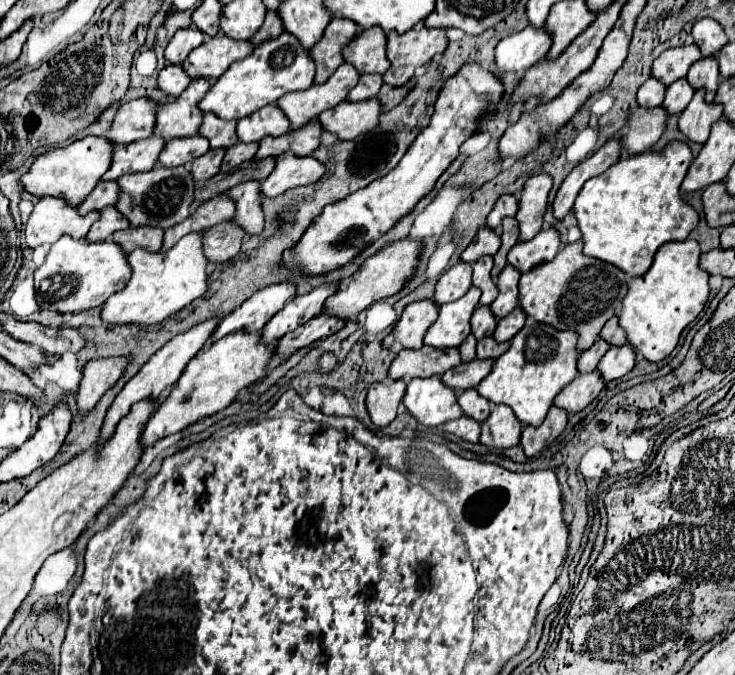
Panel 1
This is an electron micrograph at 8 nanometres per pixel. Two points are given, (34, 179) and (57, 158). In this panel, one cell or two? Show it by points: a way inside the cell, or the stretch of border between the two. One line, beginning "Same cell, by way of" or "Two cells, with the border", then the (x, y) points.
Same cell, by way of (46, 170)

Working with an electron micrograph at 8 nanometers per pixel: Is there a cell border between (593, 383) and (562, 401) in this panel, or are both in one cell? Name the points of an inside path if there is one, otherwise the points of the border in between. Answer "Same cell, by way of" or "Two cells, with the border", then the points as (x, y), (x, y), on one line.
Same cell, by way of (576, 386)

